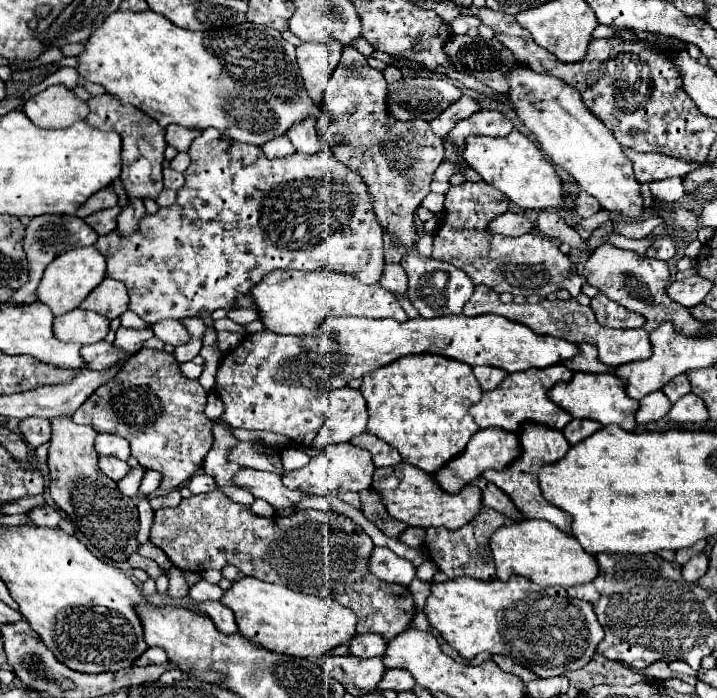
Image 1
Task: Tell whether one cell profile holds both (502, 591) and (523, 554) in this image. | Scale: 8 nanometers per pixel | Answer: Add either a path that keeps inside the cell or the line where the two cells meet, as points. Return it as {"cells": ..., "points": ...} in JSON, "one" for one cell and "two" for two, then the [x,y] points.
{"cells":"two","points":[[496,579],[506,581],[510,576],[518,575],[541,587],[556,585],[567,589]]}

